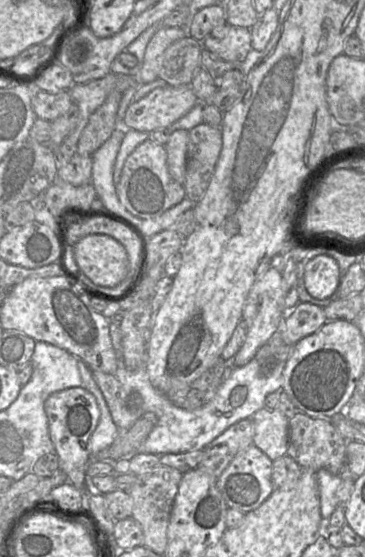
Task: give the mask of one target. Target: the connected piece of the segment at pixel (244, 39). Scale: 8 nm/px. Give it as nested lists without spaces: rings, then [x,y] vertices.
[[[224,24],[212,30],[201,42],[227,62],[243,62],[252,49],[250,28]]]

